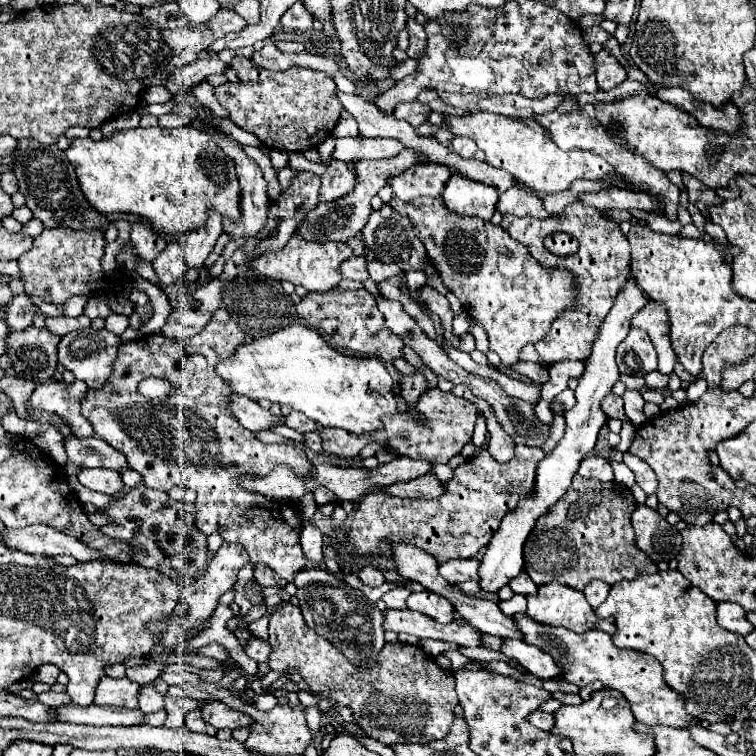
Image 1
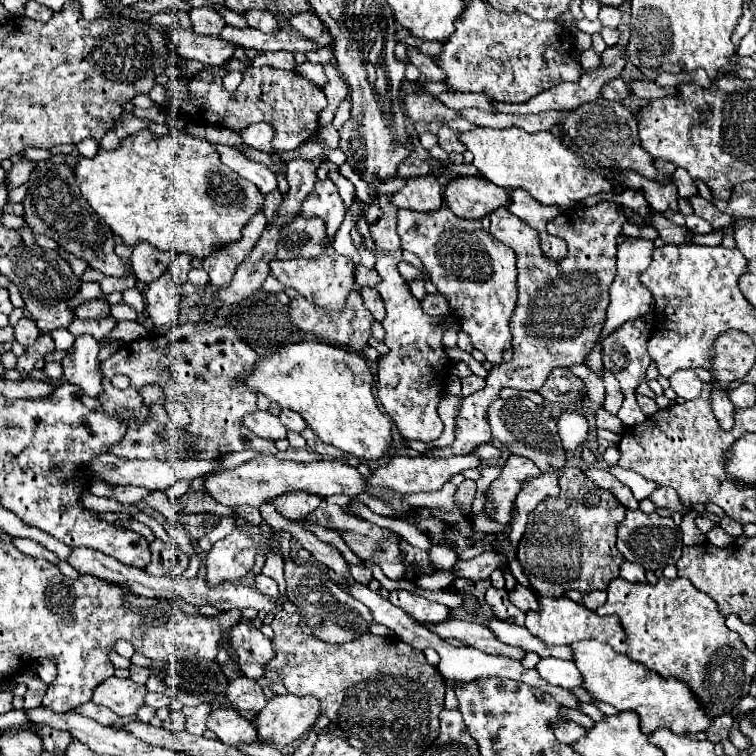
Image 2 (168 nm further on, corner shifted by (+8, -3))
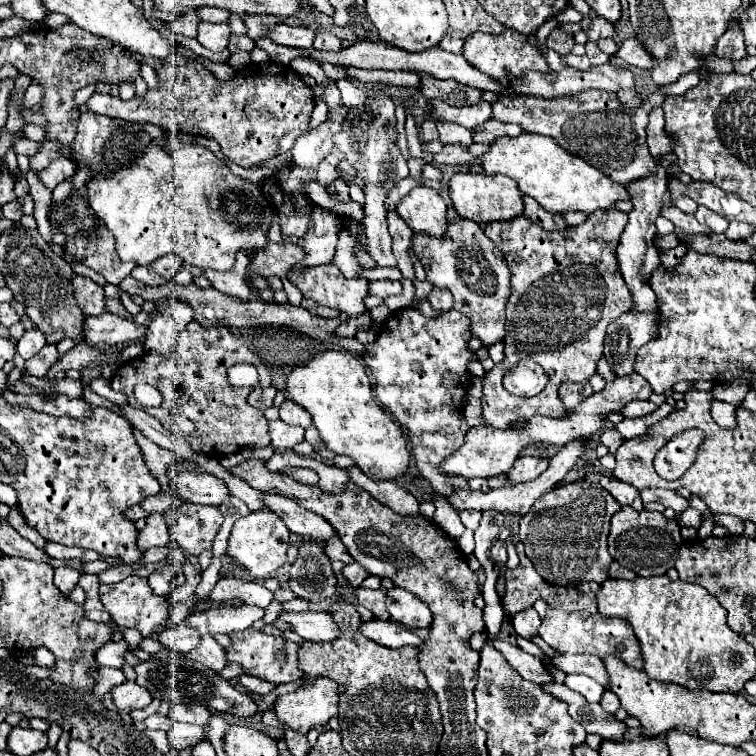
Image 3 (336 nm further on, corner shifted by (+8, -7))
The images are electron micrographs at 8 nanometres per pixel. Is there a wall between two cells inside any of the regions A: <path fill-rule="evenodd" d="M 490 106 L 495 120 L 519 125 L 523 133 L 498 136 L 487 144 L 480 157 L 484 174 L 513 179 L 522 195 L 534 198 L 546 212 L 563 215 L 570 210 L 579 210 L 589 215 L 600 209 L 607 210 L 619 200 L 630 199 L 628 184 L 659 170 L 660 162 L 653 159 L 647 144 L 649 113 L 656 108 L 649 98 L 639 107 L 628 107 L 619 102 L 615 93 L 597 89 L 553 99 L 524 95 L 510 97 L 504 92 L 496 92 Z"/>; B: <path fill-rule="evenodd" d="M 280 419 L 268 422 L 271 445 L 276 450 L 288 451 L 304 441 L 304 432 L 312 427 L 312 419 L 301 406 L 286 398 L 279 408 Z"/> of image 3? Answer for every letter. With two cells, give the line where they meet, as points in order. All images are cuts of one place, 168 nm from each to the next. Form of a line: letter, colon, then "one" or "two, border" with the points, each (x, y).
A: two, border (523, 132), (549, 135), (567, 150), (582, 157), (612, 180), (626, 187)
B: two, border (280, 419), (286, 423), (300, 426), (305, 430)

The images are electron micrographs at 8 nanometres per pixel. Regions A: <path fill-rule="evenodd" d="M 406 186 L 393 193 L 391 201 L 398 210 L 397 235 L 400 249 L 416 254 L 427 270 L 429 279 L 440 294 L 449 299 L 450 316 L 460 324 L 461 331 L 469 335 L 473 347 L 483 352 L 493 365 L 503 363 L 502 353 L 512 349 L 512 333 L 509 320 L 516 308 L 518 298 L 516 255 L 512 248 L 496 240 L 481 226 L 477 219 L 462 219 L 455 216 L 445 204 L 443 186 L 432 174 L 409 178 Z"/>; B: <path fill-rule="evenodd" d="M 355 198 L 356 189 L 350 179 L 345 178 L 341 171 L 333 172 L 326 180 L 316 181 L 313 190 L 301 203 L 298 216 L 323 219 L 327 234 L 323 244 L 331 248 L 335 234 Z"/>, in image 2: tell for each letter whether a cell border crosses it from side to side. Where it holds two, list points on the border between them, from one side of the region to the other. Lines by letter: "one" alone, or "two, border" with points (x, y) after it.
A: two, border (444, 204), (431, 212), (400, 209)
B: two, border (329, 177), (334, 183), (346, 211)

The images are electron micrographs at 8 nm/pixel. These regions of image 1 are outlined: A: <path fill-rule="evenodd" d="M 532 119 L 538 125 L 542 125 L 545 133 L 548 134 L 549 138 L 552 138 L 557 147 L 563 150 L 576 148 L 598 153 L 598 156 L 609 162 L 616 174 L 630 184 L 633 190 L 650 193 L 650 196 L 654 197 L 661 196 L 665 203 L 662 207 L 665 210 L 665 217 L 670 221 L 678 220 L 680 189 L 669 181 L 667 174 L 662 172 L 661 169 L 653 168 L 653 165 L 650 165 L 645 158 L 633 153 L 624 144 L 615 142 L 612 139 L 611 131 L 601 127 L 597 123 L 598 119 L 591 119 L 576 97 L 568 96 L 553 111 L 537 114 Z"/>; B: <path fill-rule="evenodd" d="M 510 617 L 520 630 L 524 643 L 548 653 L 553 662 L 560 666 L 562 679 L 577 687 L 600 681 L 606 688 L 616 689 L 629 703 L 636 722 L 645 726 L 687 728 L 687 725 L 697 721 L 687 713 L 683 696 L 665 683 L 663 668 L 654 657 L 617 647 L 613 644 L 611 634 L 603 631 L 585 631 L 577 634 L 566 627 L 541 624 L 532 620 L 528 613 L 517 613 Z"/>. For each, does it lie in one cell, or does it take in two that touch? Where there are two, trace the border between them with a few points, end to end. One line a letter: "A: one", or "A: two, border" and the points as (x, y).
A: one
B: one

